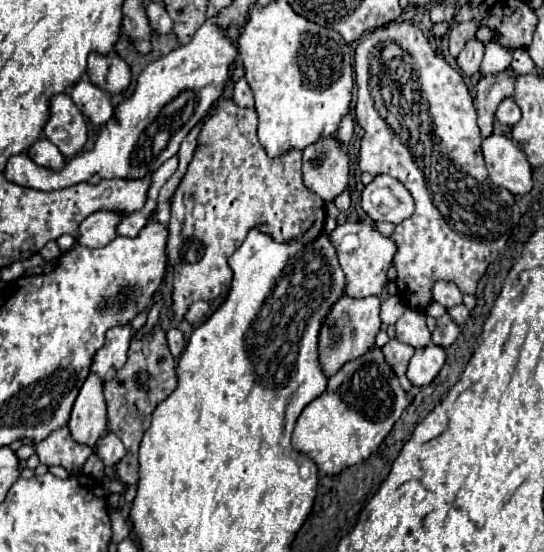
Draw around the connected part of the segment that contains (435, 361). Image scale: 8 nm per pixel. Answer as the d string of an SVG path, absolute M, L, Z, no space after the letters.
M429 342L427 346L415 350L415 354L409 362L407 378L415 386L427 386L439 374L443 364L445 364L445 348Z

